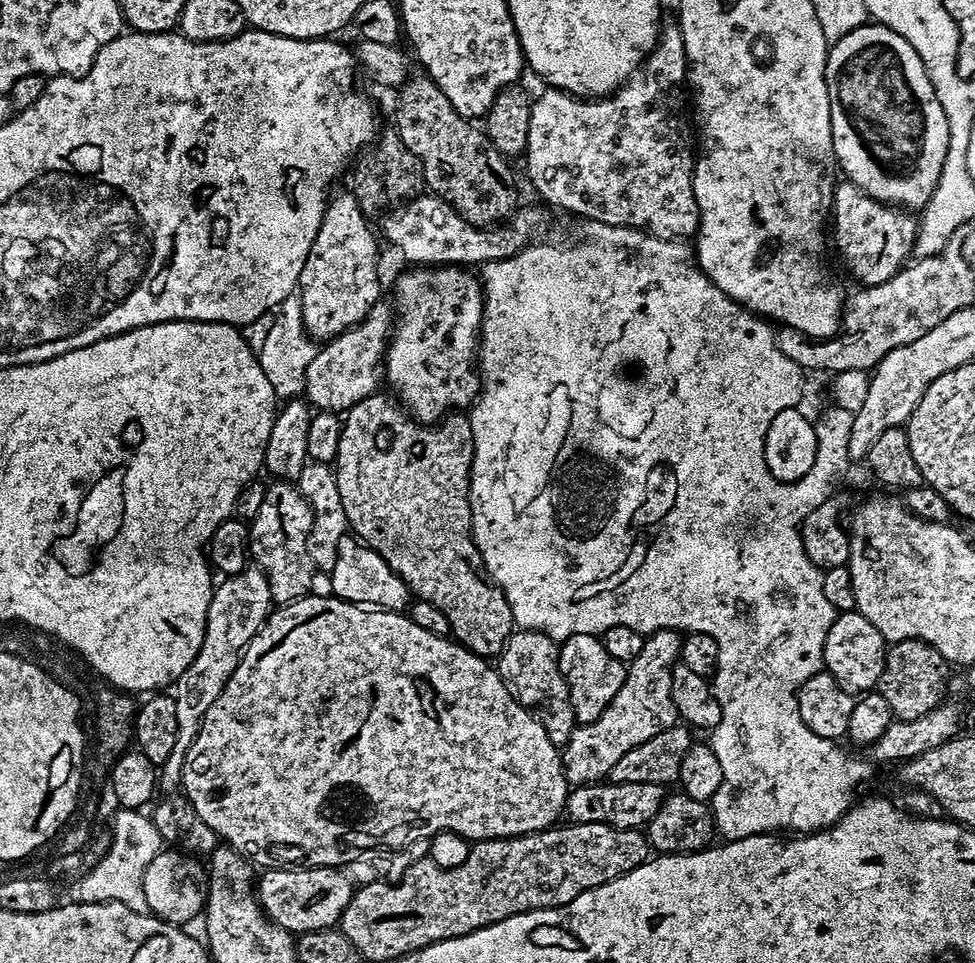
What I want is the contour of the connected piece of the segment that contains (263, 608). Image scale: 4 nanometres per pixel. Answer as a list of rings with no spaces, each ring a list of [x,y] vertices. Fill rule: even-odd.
[[[245,566],[238,574],[224,576],[221,581],[221,584],[219,581],[212,589],[202,646],[194,662],[190,662],[190,666],[182,670],[170,692],[174,698],[174,710],[178,714],[178,734],[174,748],[158,768],[159,787],[168,794],[175,793],[181,787],[184,779],[184,755],[198,734],[206,710],[214,706],[218,694],[222,694],[226,682],[234,674],[244,647],[252,641],[254,634],[274,608],[266,576],[260,568]]]

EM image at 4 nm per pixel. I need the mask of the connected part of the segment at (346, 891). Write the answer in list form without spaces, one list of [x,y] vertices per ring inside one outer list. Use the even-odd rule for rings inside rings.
[[[336,866],[269,868],[263,875],[258,880],[261,909],[275,924],[293,934],[339,925],[340,915],[346,910],[354,891],[347,871],[340,869],[339,872]]]

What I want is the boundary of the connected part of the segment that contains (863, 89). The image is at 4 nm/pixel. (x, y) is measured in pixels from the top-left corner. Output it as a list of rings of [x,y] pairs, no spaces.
[[[863,24],[829,47],[824,77],[830,94],[832,154],[835,163],[840,163],[848,175],[845,177],[876,200],[905,210],[923,209],[930,194],[934,194],[934,186],[938,186],[942,162],[946,162],[948,131],[942,102],[938,102],[938,94],[934,94],[934,86],[914,46],[883,24]]]

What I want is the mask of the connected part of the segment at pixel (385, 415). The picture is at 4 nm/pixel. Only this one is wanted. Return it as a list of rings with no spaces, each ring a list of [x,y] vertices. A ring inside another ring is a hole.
[[[380,395],[367,396],[348,409],[342,420],[344,429],[338,442],[334,471],[348,527],[363,543],[380,553],[380,557],[404,579],[404,585],[413,597],[438,606],[442,614],[446,614],[446,622],[452,627],[451,635],[459,643],[478,656],[499,657],[514,625],[504,592],[481,571],[480,551],[472,541],[472,421],[464,414],[449,414],[442,422],[425,426],[413,420],[395,399]]]

